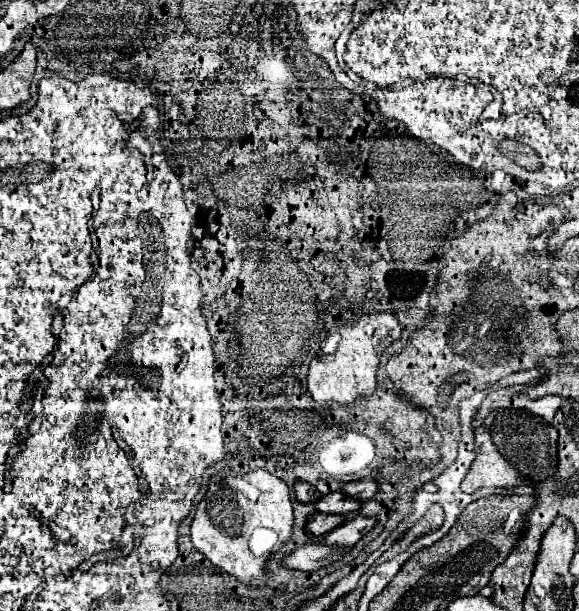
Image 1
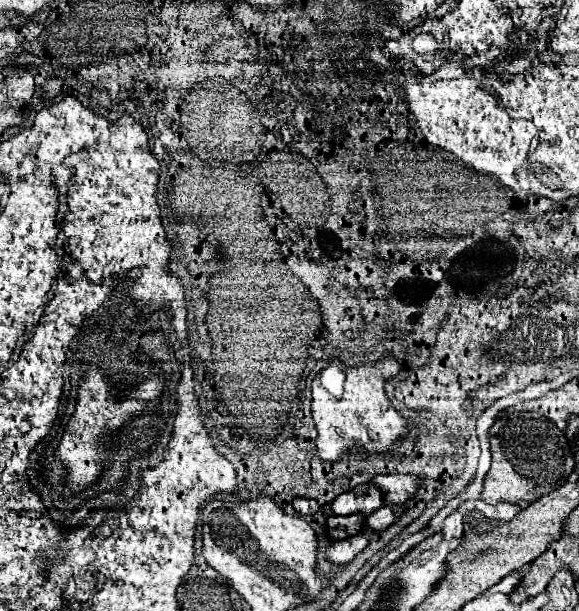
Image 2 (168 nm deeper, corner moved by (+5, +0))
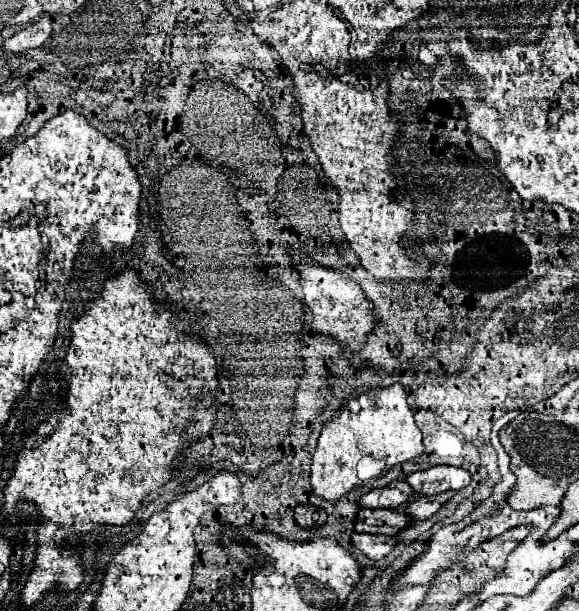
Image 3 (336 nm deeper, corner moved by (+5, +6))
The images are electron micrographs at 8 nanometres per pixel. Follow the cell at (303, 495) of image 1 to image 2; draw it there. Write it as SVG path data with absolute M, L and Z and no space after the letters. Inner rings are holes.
M294 498L292 506L298 514L314 514L318 510L318 502L312 498Z

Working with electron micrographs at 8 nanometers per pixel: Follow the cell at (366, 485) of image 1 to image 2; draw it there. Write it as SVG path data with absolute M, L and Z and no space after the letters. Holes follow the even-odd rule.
M376 476L370 480L370 484L382 490L384 504L388 502L402 504L404 500L408 500L414 494L418 480L414 476Z

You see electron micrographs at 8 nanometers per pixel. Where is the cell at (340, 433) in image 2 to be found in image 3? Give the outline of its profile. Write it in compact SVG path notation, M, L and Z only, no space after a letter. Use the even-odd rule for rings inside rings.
M396 382L390 388L364 392L362 396L350 399L338 418L324 424L312 458L312 492L322 500L338 502L354 488L364 486L372 478L384 476L392 466L410 462L422 452L422 432L414 422L404 388Z

